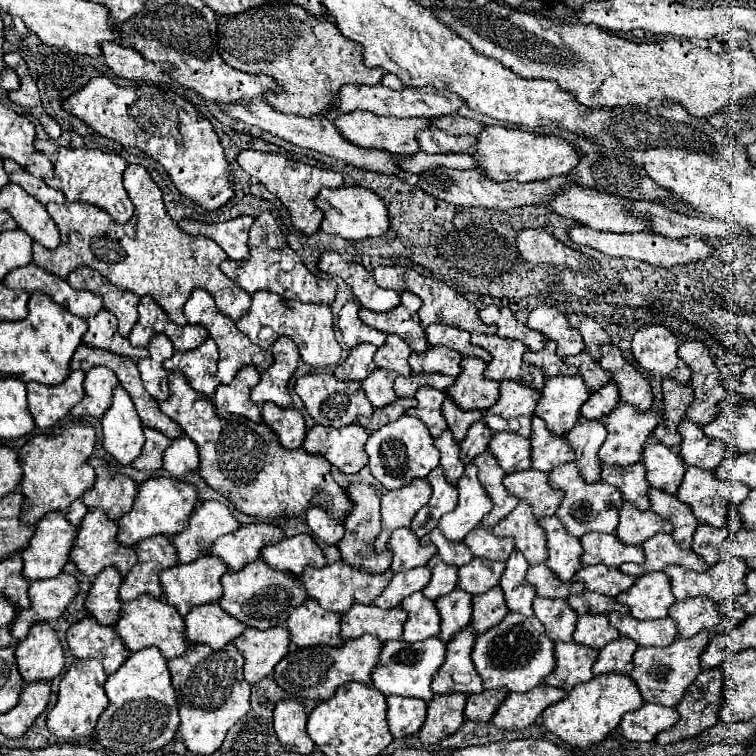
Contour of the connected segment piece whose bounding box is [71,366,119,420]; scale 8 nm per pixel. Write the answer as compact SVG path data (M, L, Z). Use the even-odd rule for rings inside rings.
M97 366L85 374L85 398L71 410L75 418L91 416L91 418L103 418L107 408L113 400L113 390L117 388L119 380L115 380L115 374L109 368Z

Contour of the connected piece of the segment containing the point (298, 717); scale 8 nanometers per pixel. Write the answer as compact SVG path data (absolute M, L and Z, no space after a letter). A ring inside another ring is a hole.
M281 700L273 712L273 728L281 742L281 746L289 752L297 754L311 754L315 744L309 740L305 732L307 714L303 706L295 700Z

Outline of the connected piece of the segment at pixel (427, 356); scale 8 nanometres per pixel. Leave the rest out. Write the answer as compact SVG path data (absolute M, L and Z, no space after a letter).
M431 346L429 350L421 354L411 354L409 356L411 370L415 374L447 374L447 376L459 376L461 372L461 356L459 352L445 348L445 346Z

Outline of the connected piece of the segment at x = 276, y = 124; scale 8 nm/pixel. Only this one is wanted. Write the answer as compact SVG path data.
M251 100L251 104L219 104L219 110L223 110L227 116L231 116L233 120L239 120L239 122L245 122L249 126L257 126L273 136L279 136L295 146L301 146L301 148L309 148L309 150L317 150L321 154L327 154L331 158L337 158L337 160L343 160L351 166L357 166L357 168L365 168L365 170L373 170L373 172L383 172L383 174L397 174L399 168L397 168L397 156L389 154L389 152L381 152L381 150L367 150L367 148L357 148L353 146L351 142L347 142L339 132L337 128L333 126L331 120L327 118L303 118L303 116L293 116L293 114L281 114L281 112L275 112L269 104L265 104L263 100Z

